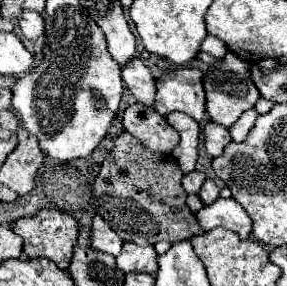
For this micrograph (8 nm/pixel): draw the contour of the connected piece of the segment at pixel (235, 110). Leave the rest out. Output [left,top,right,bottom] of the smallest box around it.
[203,51,261,129]

